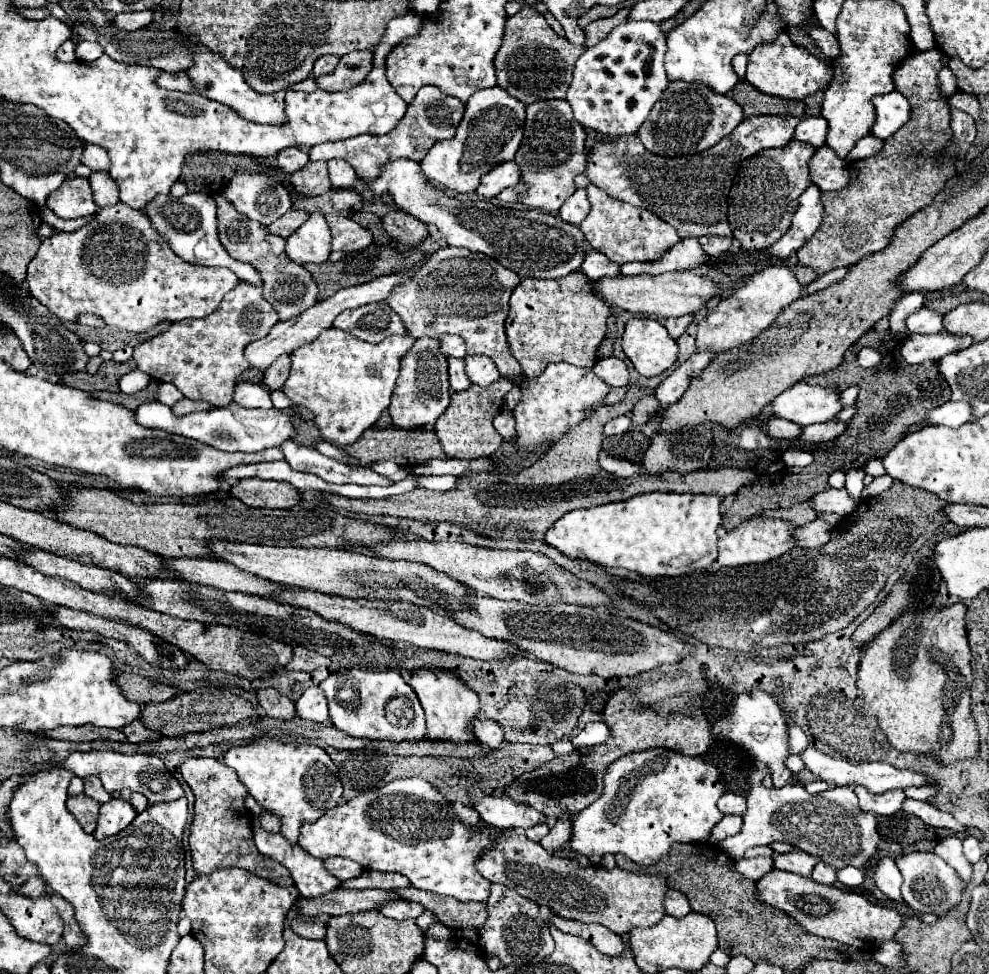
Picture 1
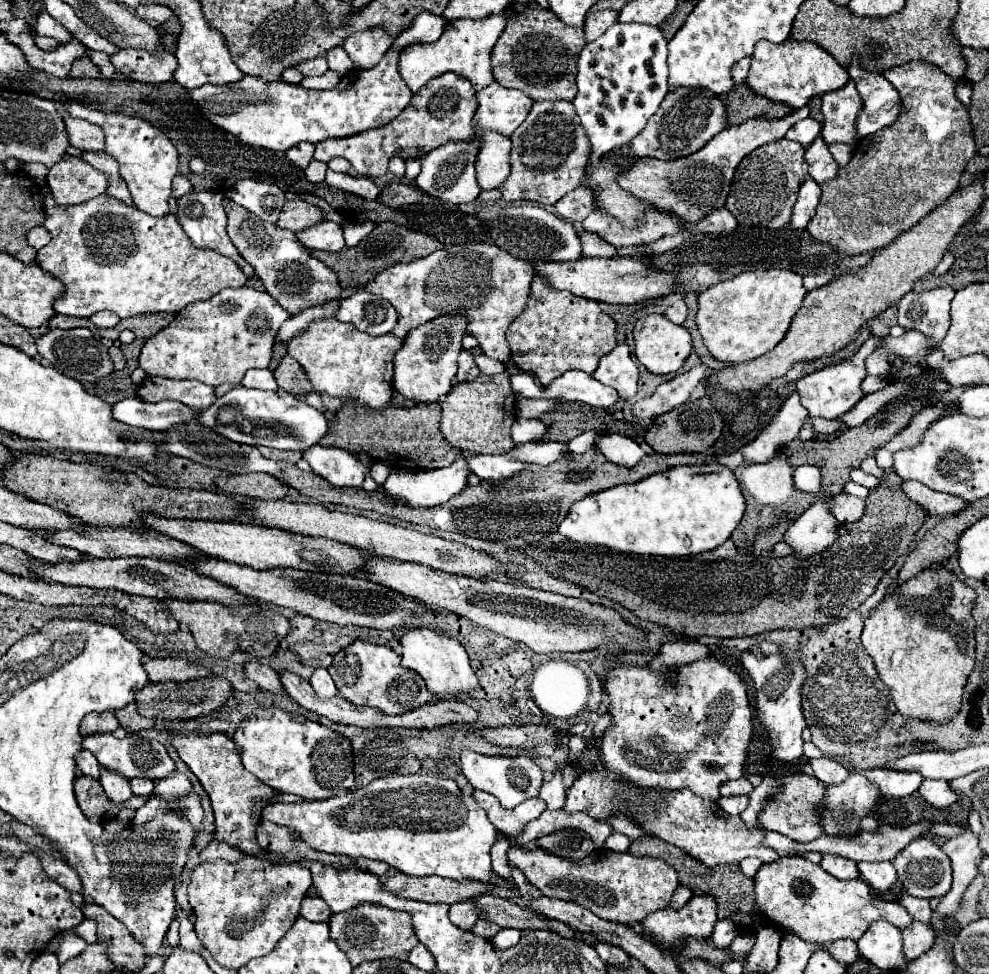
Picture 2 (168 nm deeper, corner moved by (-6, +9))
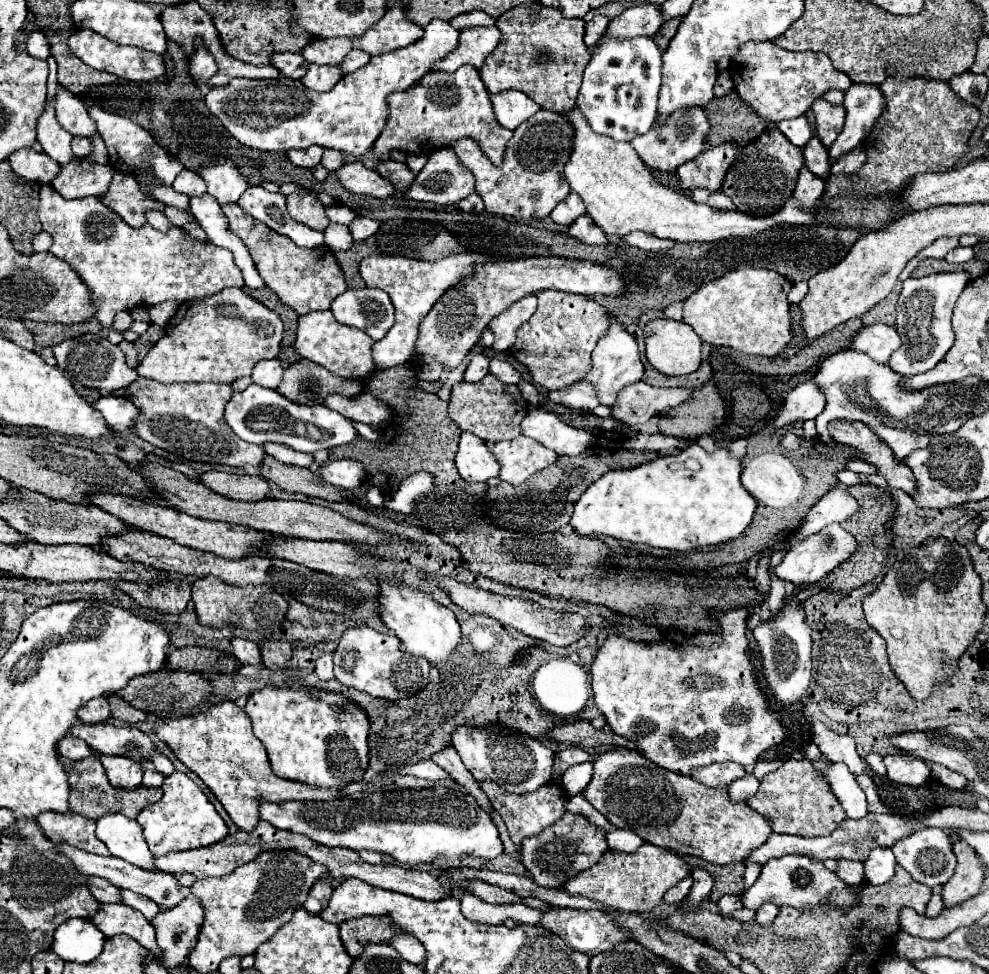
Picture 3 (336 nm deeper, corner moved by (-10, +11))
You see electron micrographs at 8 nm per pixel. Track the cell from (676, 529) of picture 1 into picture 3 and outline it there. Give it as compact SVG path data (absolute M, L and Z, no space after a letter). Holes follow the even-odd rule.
M696 442L676 456L660 456L632 470L612 470L574 504L570 526L584 536L612 536L632 544L690 552L738 538L752 522L756 502L740 484L740 460L726 448L706 452Z

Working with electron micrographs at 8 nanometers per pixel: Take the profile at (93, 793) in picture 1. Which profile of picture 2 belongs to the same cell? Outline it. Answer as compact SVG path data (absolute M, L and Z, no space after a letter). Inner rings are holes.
M80 750L76 754L76 766L82 774L92 776L92 778L100 778L100 764L88 750Z

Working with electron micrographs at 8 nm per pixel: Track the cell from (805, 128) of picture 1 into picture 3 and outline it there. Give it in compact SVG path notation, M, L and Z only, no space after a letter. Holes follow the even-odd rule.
M800 116L800 118L792 118L792 120L782 120L780 124L778 124L778 128L780 128L780 132L794 144L794 146L804 146L804 144L808 144L808 140L814 136L812 134L812 128L810 128L810 124L808 124L808 120L806 120L806 116Z

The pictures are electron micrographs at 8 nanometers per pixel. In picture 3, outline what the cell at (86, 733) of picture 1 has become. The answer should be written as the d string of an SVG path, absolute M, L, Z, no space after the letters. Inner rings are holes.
M94 698L88 704L84 704L84 708L78 710L78 718L84 724L100 724L106 722L110 718L110 708L108 708L108 700L106 698Z

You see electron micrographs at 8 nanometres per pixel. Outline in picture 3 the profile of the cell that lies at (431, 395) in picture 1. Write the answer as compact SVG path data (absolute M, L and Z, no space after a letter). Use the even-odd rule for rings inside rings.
M532 256L476 266L476 276L448 290L420 322L414 362L418 366L440 362L448 370L458 368L466 354L472 350L472 346L480 340L480 332L494 316L498 316L504 308L508 308L522 296L536 294L546 288L584 296L618 296L620 292L624 292L624 278L606 264L590 264L584 260L568 260L560 256Z

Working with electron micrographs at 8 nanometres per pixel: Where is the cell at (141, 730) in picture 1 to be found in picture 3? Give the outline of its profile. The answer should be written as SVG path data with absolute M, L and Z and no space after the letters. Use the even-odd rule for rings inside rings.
M110 696L108 698L110 702L110 712L114 718L126 722L126 724L138 724L138 722L144 722L148 716L142 712L142 710L136 710L132 708L130 704L126 704L120 696Z

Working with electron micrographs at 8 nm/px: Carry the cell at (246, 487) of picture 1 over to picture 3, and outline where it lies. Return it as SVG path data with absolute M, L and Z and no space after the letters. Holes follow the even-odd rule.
M206 472L200 476L202 484L210 490L246 502L258 502L268 498L270 484L262 476L248 476L248 474L226 474L226 472Z

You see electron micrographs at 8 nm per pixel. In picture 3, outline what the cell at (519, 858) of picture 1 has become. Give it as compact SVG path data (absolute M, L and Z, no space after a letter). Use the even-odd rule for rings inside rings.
M642 844L634 854L614 852L608 850L604 856L588 870L580 872L564 884L564 892L574 896L584 896L596 900L600 904L608 904L620 912L636 912L636 914L650 914L658 904L662 904L664 894L676 886L688 874L688 864L672 854L670 850Z

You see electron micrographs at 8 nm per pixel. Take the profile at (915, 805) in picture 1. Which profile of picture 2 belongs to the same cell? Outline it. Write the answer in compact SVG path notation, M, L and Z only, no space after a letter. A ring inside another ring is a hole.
M925 779L920 786L920 794L936 808L946 808L956 802L956 792L943 779Z

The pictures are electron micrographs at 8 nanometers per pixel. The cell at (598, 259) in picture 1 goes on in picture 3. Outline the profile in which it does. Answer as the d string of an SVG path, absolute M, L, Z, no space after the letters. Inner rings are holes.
M588 214L574 220L574 224L570 224L568 234L574 236L576 240L584 242L584 244L608 244L604 230Z

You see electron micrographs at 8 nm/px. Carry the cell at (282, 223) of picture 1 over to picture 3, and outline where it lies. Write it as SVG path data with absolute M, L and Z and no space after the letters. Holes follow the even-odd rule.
M290 194L286 196L286 206L292 220L312 230L324 230L330 224L316 194Z

